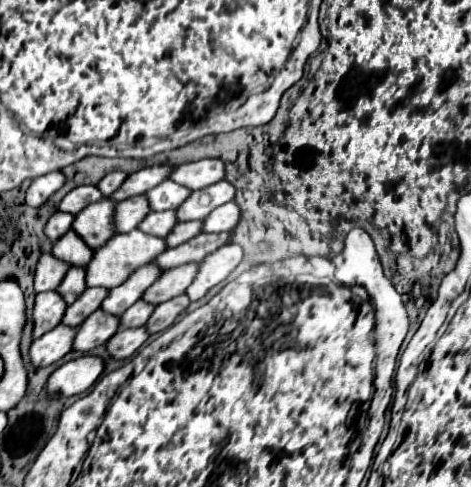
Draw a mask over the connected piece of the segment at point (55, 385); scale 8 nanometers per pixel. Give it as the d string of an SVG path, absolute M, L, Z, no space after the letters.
M80 356L62 364L46 382L46 394L50 396L74 396L86 392L102 374L104 364L98 356Z

